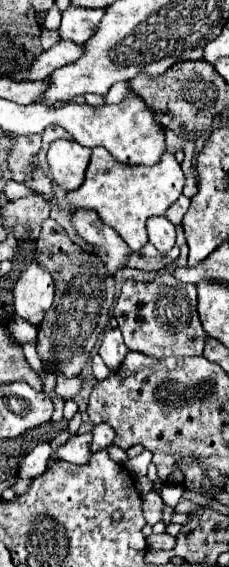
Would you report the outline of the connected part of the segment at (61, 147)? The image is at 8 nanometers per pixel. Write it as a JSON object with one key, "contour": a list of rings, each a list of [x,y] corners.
{"contour":[[[54,140],[48,148],[48,166],[54,182],[60,188],[78,188],[84,182],[84,172],[90,162],[90,148],[80,146],[76,140]]]}

